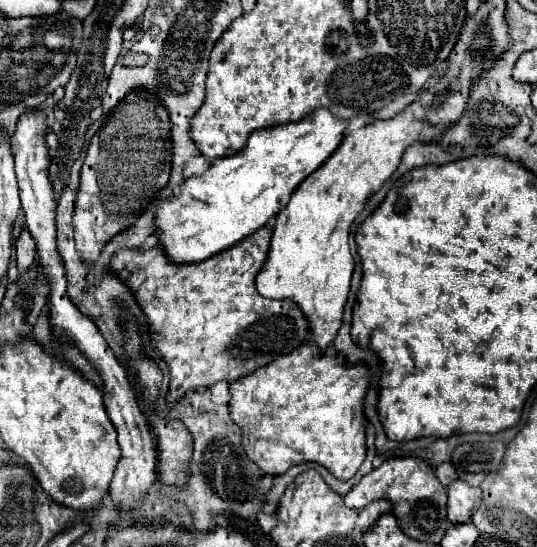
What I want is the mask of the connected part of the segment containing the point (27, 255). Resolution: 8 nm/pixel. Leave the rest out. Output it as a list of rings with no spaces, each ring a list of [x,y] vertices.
[[[20,229],[18,237],[16,237],[16,265],[18,265],[18,271],[24,271],[34,263],[34,251],[36,251],[36,245],[34,245],[34,239],[30,237],[30,231]]]

